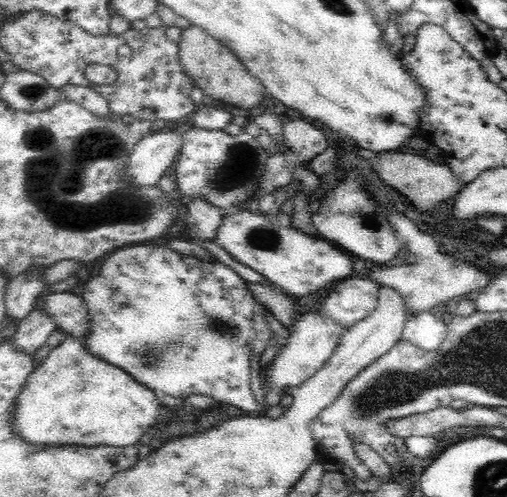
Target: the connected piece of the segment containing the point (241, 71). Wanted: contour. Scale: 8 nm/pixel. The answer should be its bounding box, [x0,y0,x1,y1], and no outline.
[178,25,266,109]

